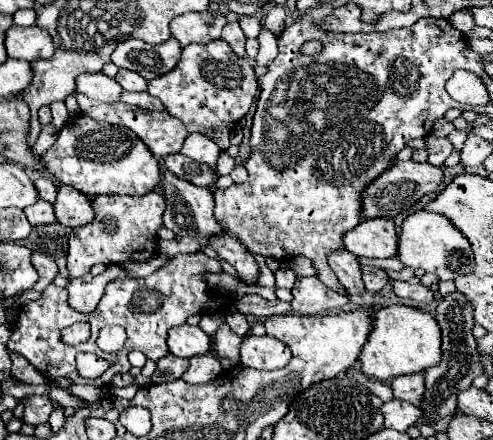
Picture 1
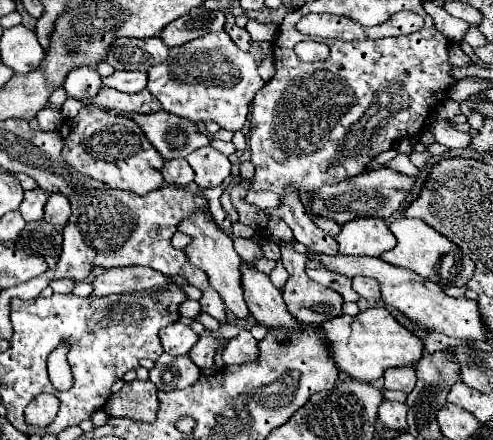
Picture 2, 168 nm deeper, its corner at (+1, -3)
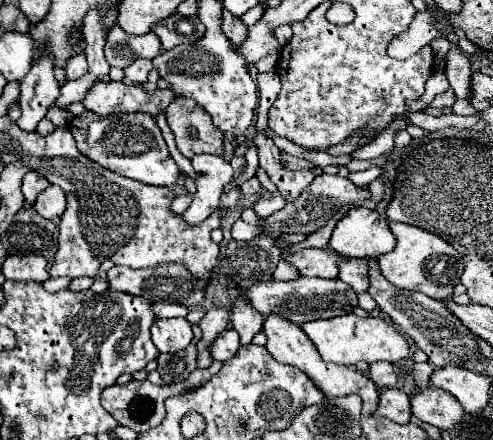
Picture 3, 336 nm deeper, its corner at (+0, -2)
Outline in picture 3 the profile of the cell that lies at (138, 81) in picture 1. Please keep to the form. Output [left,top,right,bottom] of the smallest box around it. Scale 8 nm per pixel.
[125,58,153,82]

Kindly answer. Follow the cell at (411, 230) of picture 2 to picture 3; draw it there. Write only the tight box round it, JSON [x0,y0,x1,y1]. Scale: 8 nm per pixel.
[379,222,463,300]

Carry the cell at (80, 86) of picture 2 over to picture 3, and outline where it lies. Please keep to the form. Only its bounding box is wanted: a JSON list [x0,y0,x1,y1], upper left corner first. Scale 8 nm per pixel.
[67,54,87,80]

